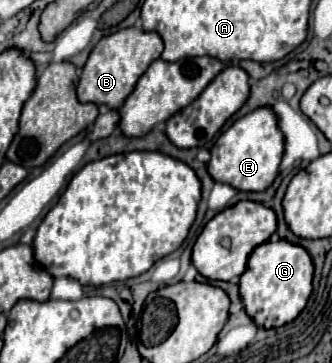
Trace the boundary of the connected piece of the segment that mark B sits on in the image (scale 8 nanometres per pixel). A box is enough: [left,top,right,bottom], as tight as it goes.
[78,28,162,108]

